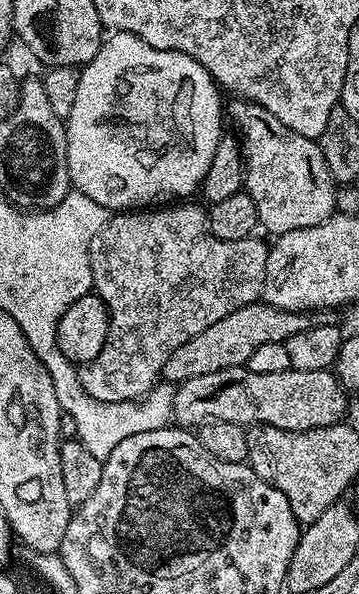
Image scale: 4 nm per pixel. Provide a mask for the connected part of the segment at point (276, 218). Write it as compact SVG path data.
M235 99L232 102L229 121L239 125L245 162L243 189L257 207L259 225L267 228L271 235L278 235L328 221L335 213L337 182L329 175L329 167L325 167L325 155L321 155L318 140L297 135L297 131L285 127L277 115L269 115L265 107L252 101Z

